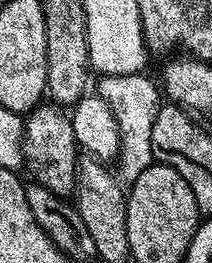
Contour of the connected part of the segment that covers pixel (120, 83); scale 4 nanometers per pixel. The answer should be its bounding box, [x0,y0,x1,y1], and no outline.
[94,73,162,182]

